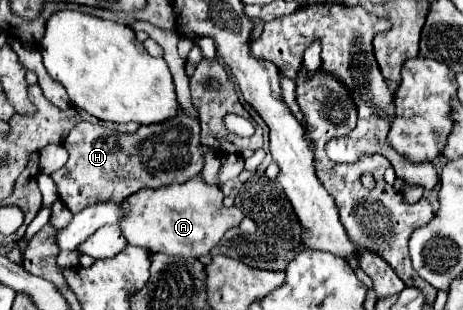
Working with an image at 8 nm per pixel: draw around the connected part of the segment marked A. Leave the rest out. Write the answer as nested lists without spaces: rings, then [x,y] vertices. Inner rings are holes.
[[[201,175],[183,185],[175,183],[156,190],[143,189],[121,203],[129,211],[119,224],[128,244],[177,257],[207,255],[221,241],[225,231],[238,226],[245,217],[235,206],[223,207],[221,189],[203,183]]]

